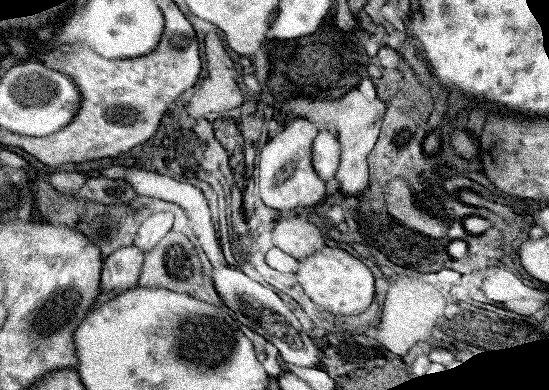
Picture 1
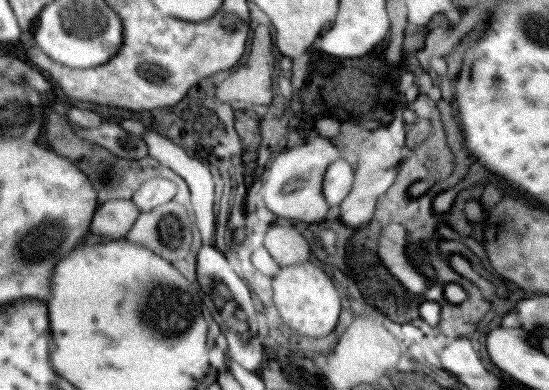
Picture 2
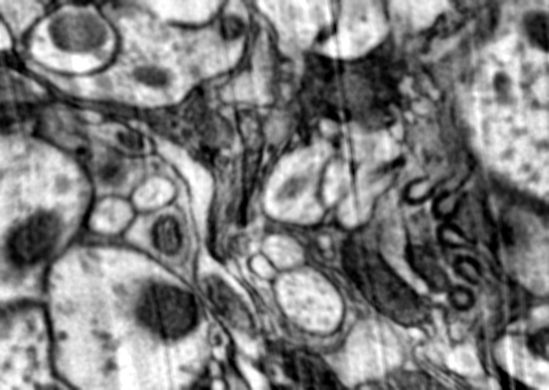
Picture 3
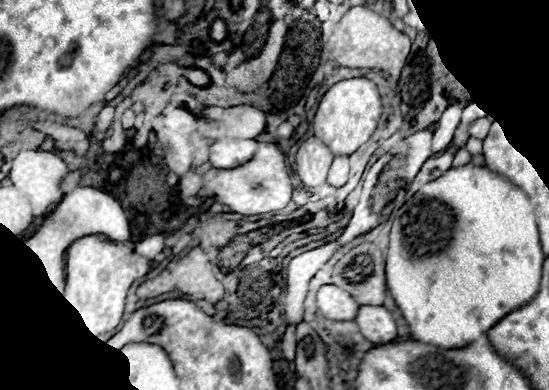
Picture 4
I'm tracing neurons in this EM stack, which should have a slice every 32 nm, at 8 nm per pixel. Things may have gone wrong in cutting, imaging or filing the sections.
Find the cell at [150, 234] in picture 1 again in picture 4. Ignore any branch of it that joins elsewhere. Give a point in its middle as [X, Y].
[332, 301]

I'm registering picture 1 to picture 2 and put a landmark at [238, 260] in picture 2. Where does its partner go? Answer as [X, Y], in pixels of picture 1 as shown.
[253, 268]

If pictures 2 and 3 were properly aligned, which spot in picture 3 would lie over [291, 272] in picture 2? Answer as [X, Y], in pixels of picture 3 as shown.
[291, 275]

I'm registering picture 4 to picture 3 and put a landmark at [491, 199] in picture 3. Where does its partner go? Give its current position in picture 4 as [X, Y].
[167, 14]

